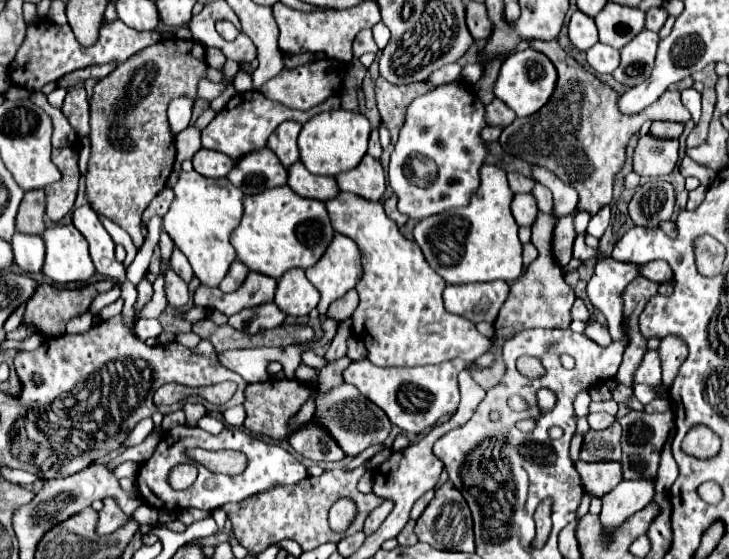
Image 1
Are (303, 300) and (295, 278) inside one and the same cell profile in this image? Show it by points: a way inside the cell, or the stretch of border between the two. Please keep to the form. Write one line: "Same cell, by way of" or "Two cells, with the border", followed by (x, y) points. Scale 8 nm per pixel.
Same cell, by way of (301, 290)

